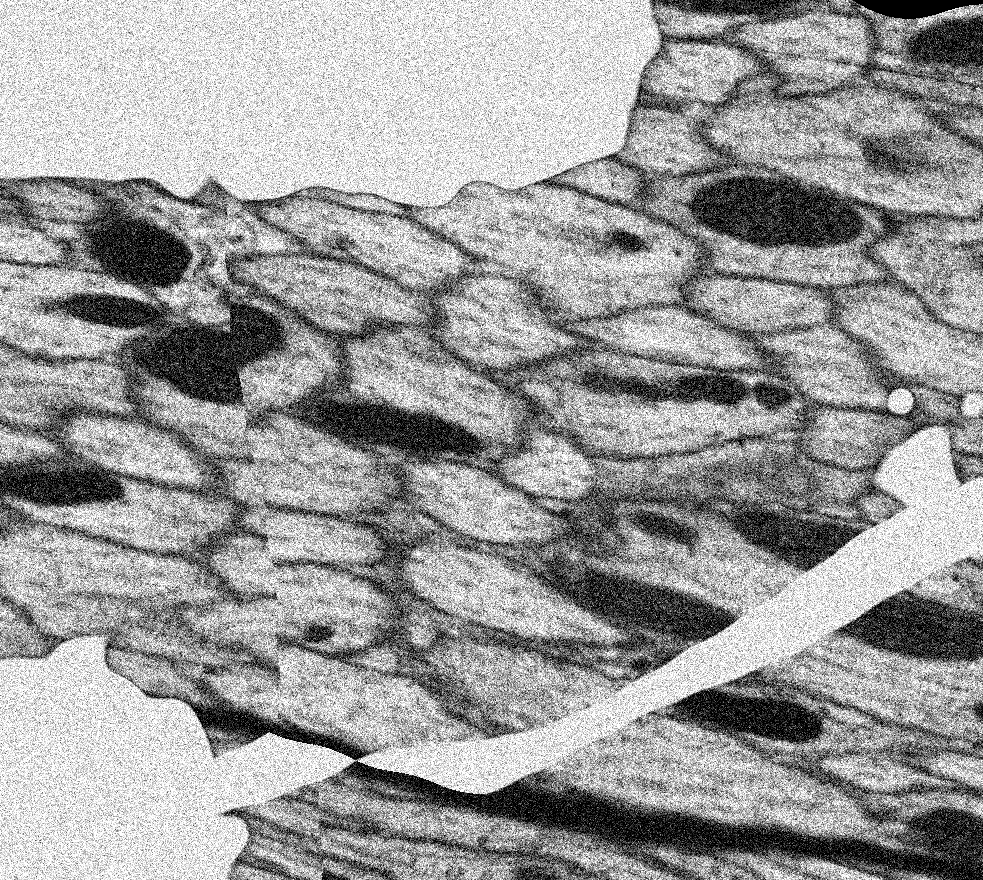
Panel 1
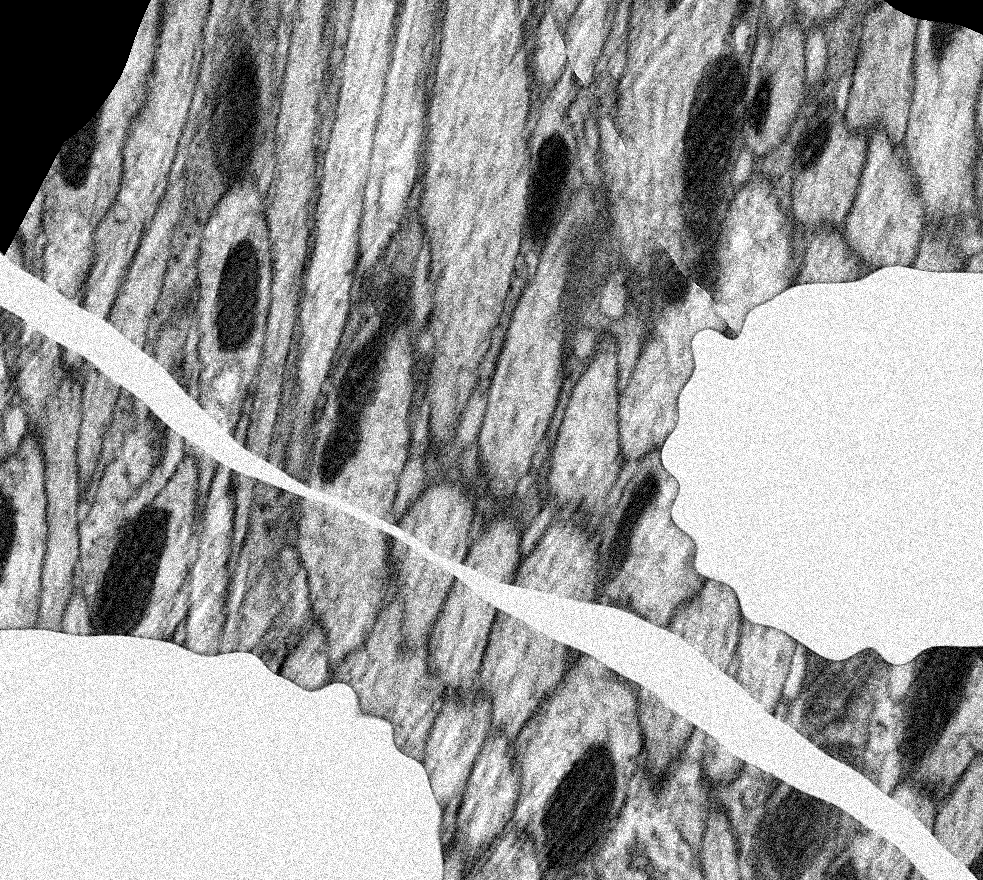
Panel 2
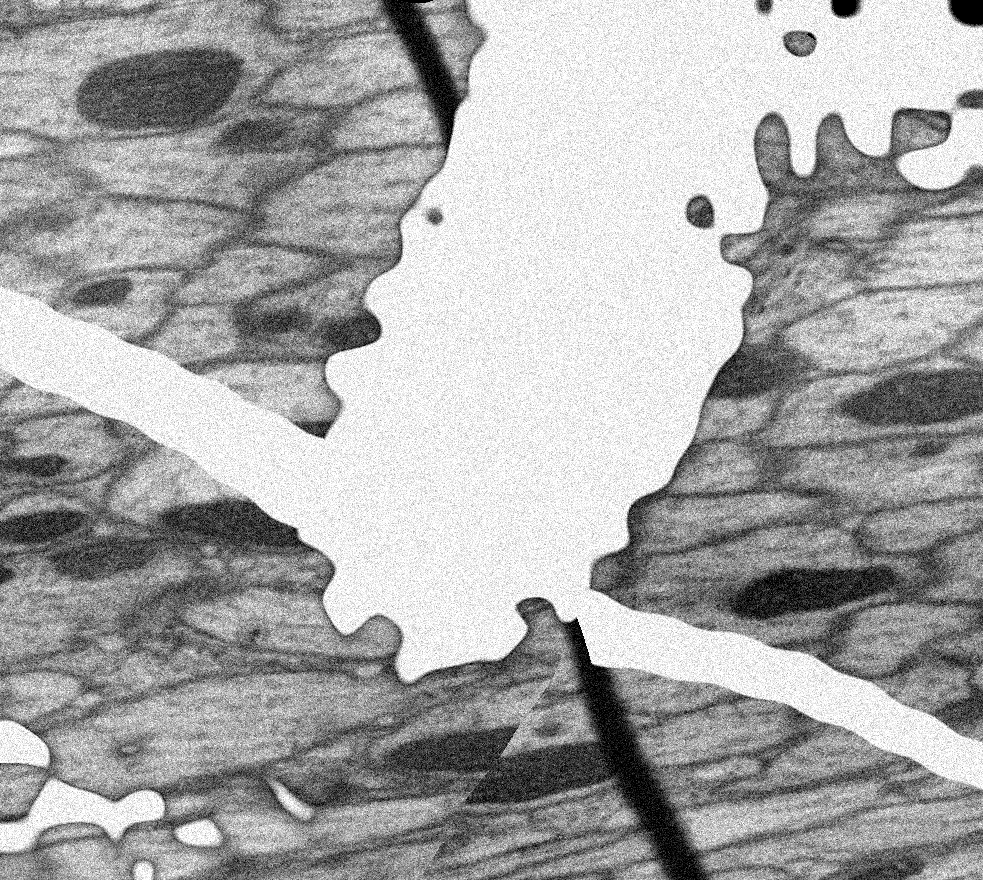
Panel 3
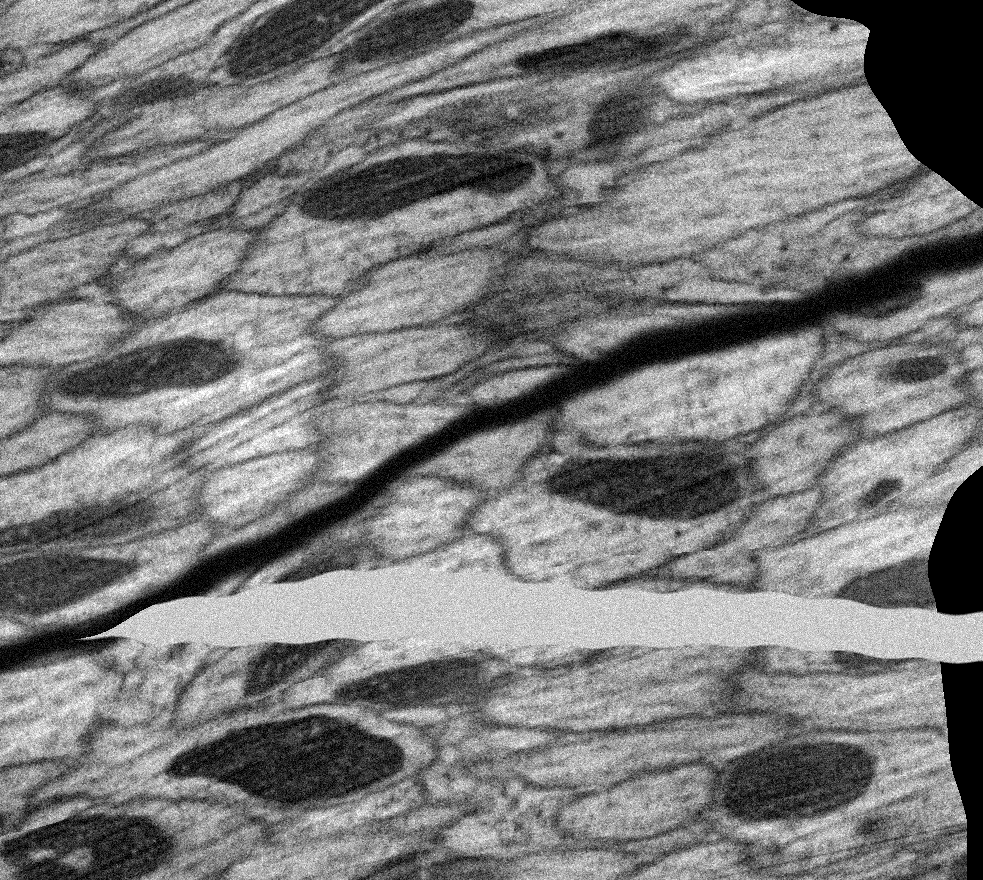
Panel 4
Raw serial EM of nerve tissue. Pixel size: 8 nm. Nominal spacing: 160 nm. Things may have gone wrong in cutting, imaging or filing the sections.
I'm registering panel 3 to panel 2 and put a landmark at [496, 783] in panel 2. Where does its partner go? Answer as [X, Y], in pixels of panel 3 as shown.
[779, 458]

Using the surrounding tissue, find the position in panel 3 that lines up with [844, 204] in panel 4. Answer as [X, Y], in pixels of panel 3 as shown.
[65, 702]

